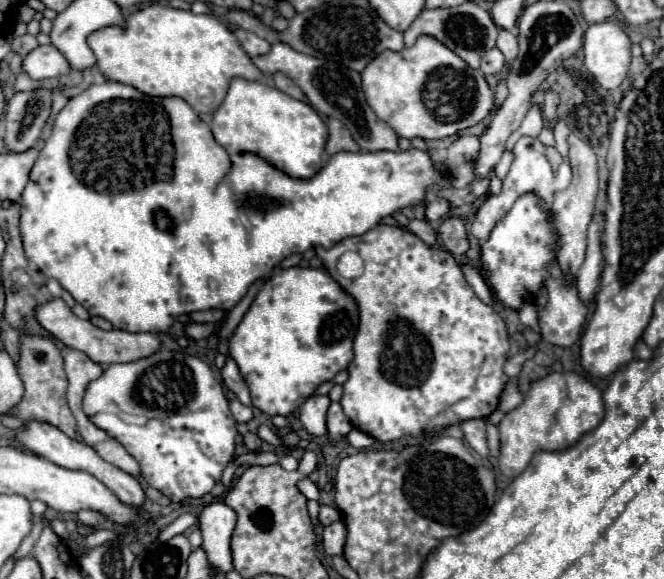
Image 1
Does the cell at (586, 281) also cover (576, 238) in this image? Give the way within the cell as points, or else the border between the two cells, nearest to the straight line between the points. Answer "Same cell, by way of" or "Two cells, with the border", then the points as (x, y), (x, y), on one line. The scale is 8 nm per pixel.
Two cells, with the border (574, 280), (584, 263), (587, 250), (588, 228), (597, 213)

